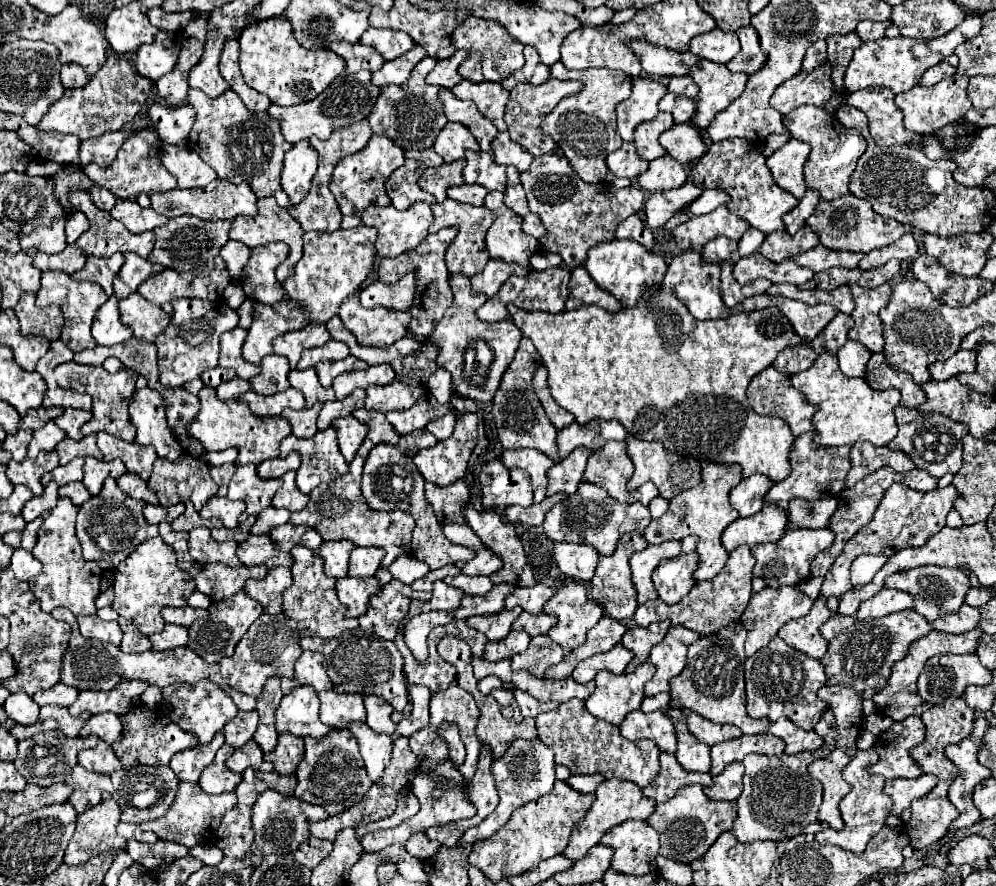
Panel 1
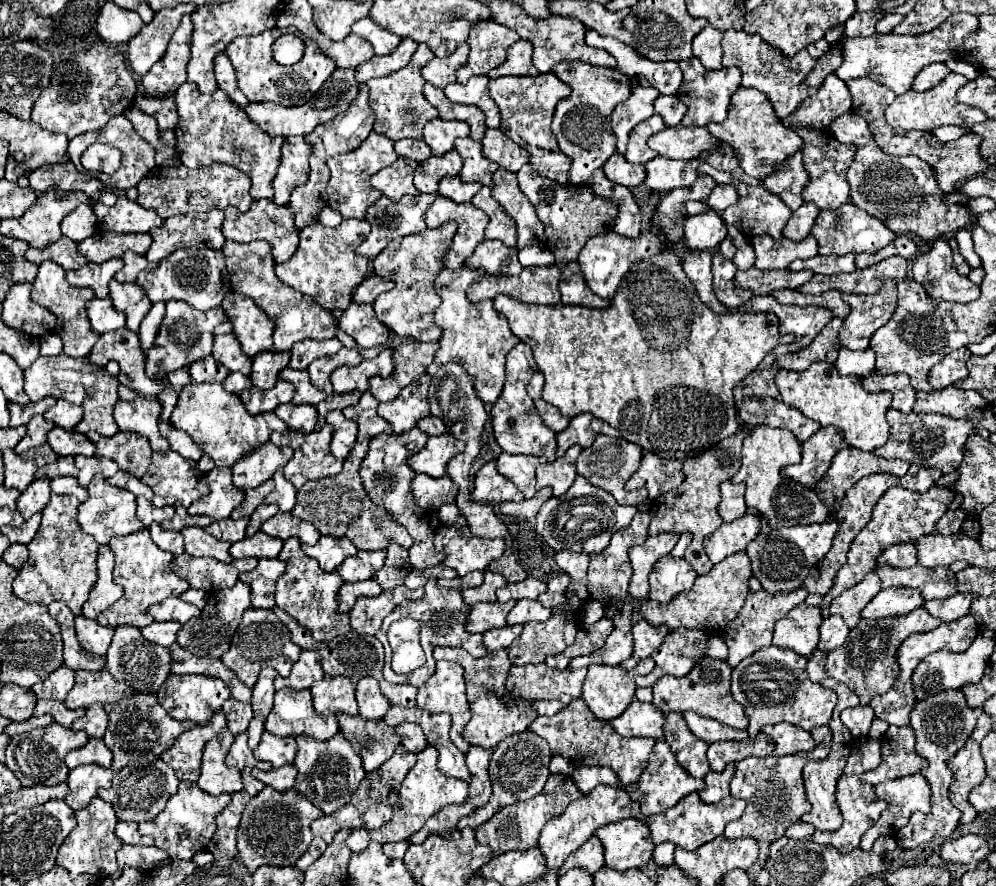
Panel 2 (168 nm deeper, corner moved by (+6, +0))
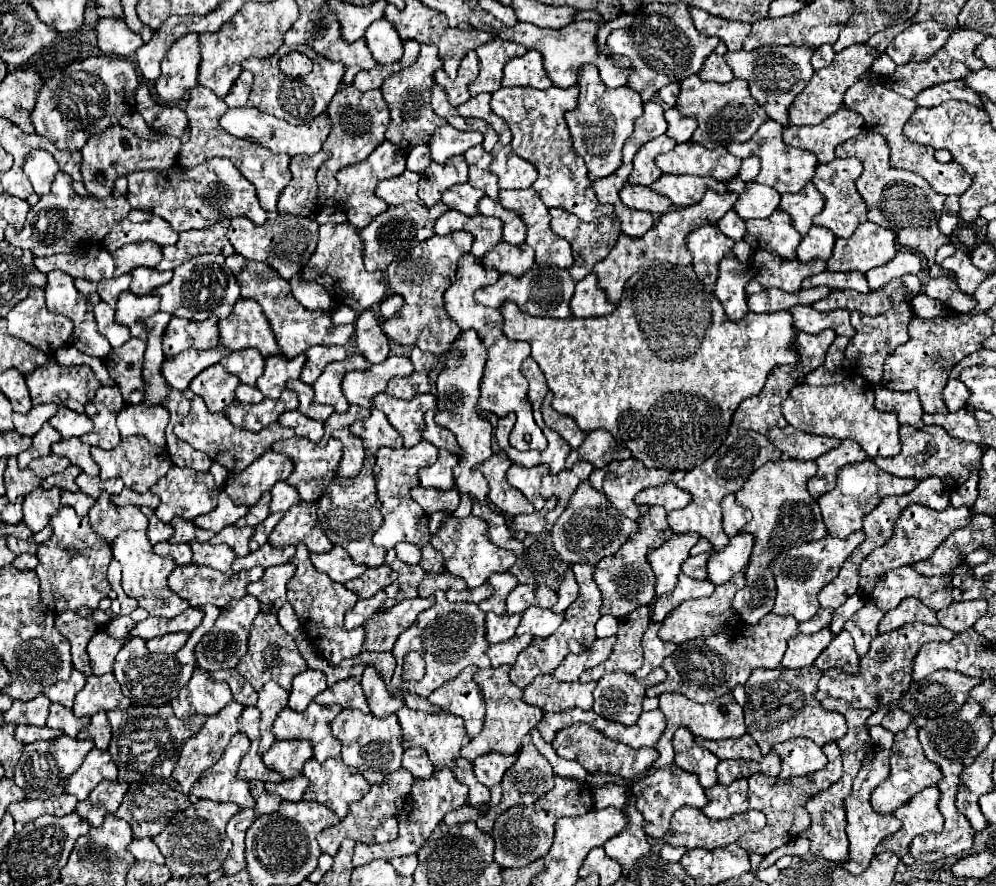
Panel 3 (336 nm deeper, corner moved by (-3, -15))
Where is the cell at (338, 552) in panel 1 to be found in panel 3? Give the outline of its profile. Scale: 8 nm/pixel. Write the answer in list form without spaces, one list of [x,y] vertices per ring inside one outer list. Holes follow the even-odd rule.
[[[337,545],[327,553],[311,553],[311,563],[317,571],[329,575],[329,579],[335,583],[347,583],[349,579],[363,575],[367,569],[365,565],[355,565],[349,559],[349,553]]]

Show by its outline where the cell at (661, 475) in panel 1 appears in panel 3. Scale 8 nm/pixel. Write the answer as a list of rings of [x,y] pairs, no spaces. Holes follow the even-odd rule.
[[[671,481],[651,487],[651,489],[643,489],[635,497],[635,503],[639,503],[639,505],[659,505],[659,507],[665,507],[667,511],[683,509],[689,505],[689,501],[691,501],[691,495],[683,489],[679,489]]]

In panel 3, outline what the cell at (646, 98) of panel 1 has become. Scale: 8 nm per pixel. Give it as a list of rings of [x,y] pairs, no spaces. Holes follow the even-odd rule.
[[[655,101],[645,103],[645,113],[635,119],[635,131],[631,133],[631,137],[625,141],[623,147],[623,163],[631,163],[633,155],[639,151],[639,147],[647,141],[651,141],[653,137],[661,135],[667,131],[667,121],[663,119],[663,107],[657,105]]]

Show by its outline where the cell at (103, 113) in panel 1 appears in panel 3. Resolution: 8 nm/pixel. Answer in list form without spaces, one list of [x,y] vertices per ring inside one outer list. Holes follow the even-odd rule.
[[[89,57],[85,61],[71,63],[45,81],[33,109],[31,123],[35,133],[53,141],[57,149],[81,151],[89,137],[103,133],[107,127],[119,123],[119,117],[131,111],[137,87],[139,81],[135,67],[127,59]]]

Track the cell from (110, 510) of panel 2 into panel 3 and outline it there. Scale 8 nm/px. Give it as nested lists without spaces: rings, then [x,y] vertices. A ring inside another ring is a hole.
[[[101,493],[97,505],[89,511],[89,525],[101,539],[113,545],[115,537],[123,531],[147,531],[147,517],[139,507],[117,507],[109,493]]]

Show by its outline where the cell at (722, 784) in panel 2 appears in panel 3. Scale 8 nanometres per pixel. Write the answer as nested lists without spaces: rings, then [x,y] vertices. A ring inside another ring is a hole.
[[[737,779],[729,787],[715,785],[705,791],[709,797],[709,805],[703,809],[703,813],[709,819],[725,819],[735,813],[747,811],[747,779]]]

